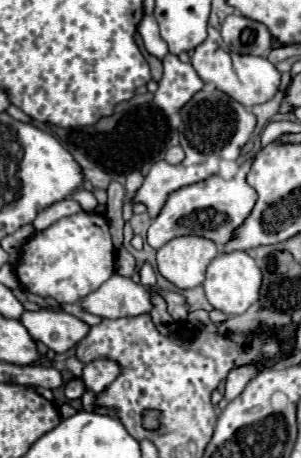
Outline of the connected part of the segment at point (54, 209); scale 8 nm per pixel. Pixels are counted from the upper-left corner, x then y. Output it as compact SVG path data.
M67 197L67 199L63 199L63 201L57 201L57 203L45 207L43 211L37 213L37 217L35 217L35 229L37 229L37 231L43 231L43 229L47 229L51 223L55 223L55 221L59 221L59 219L63 219L63 217L75 215L75 213L79 213L79 211L81 211L81 205L79 205L75 199L71 199L71 197Z

